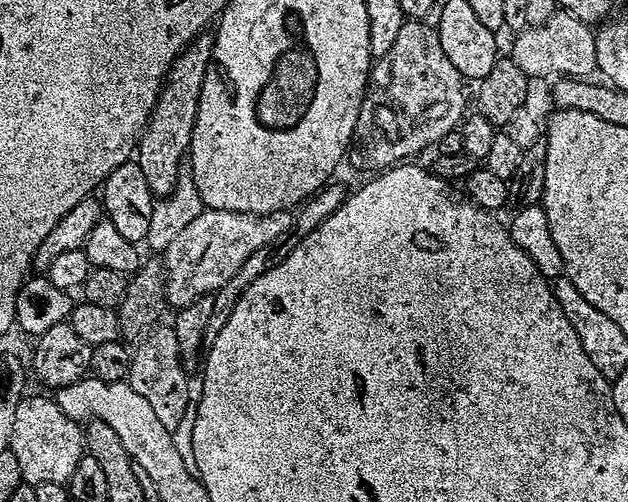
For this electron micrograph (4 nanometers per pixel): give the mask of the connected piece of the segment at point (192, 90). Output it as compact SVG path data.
M204 32L179 53L159 92L159 99L151 109L149 120L137 139L137 161L141 172L145 172L145 180L149 180L151 193L156 196L166 195L180 185L179 161L188 157L191 148L197 104L201 100L201 84L205 84L205 72L211 66L211 50L214 47L214 37Z

